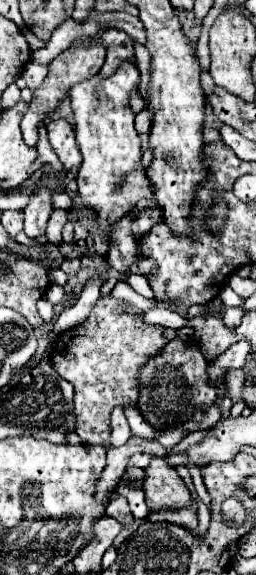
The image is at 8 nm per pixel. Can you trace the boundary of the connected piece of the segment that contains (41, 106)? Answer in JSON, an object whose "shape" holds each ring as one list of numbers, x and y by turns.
{"shape":[[90,36,90,42,88,44,82,44,82,46,72,46,68,50,64,50,62,54,58,54,50,64,48,64,48,76,44,78,44,82,32,90,32,100,28,104,28,112,24,114,22,118,22,134,24,134,24,140,26,144,34,146,38,142,38,124,44,120,44,114,50,112,50,108,56,108,58,102,68,96,68,90,70,90,70,84,76,84,76,80,86,80,94,74,100,72,102,64,104,64,104,58,106,58,106,48,104,48,104,42,100,40,100,36]]}

